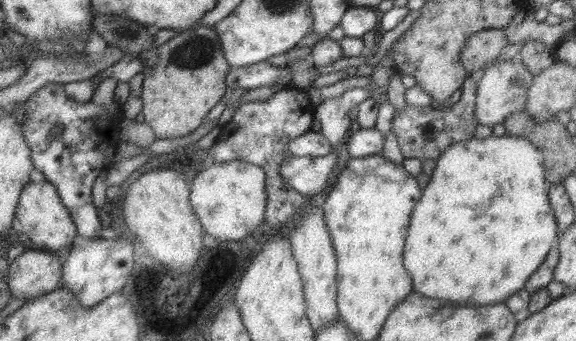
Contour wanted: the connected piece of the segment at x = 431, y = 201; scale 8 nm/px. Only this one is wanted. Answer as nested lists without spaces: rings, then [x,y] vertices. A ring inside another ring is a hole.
[[[508,133],[500,137],[492,134],[484,139],[474,135],[470,139],[449,145],[442,152],[442,155],[435,160],[435,171],[432,172],[431,180],[423,190],[420,199],[416,202],[416,207],[413,207],[414,213],[412,213],[408,235],[405,239],[403,264],[413,279],[413,287],[416,289],[416,292],[420,291],[426,297],[446,299],[446,303],[455,305],[492,305],[498,302],[505,302],[512,294],[518,293],[524,288],[526,280],[546,259],[548,252],[556,245],[557,237],[560,234],[559,225],[554,216],[549,198],[548,181],[545,174],[546,168],[545,157],[541,150],[528,139],[511,136]]]

